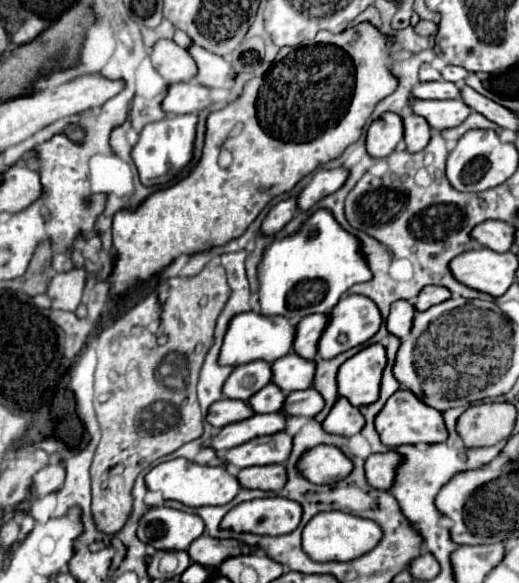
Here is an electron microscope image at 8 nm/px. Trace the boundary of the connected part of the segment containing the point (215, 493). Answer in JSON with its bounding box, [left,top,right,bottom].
[145,458,241,508]

